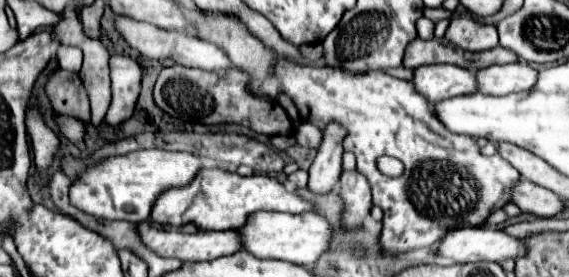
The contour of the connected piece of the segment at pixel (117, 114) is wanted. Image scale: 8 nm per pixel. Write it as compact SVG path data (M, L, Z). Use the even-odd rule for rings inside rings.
M111 56L111 106L103 124L117 126L133 116L139 92L141 92L143 68L129 56Z

